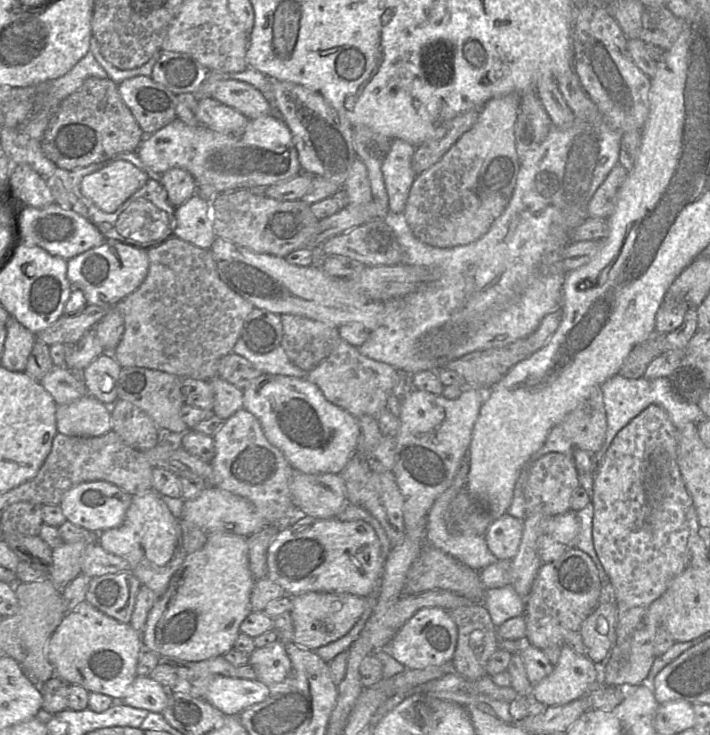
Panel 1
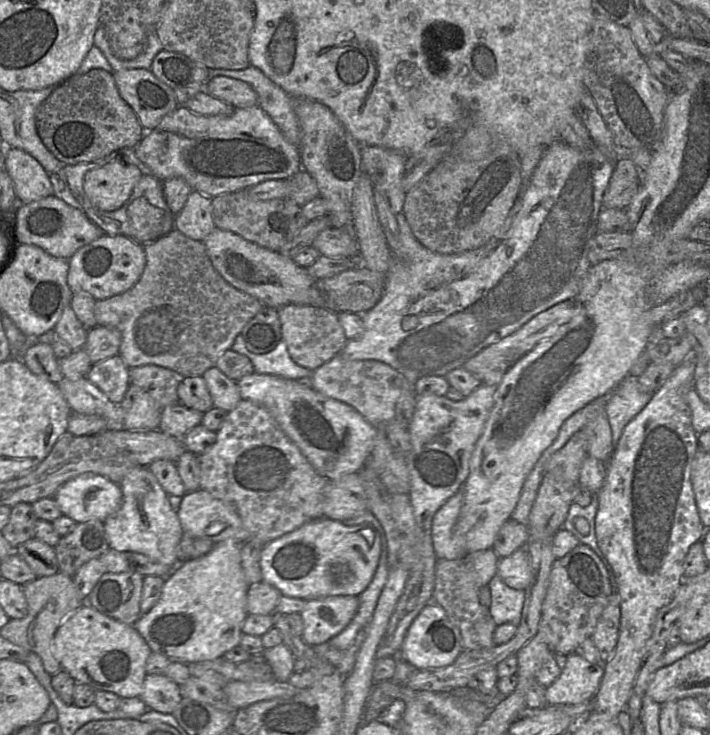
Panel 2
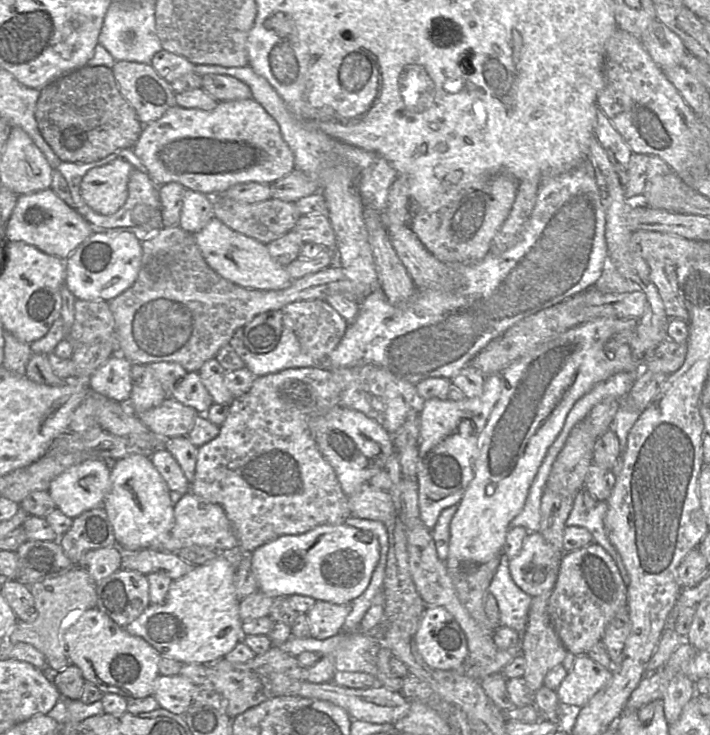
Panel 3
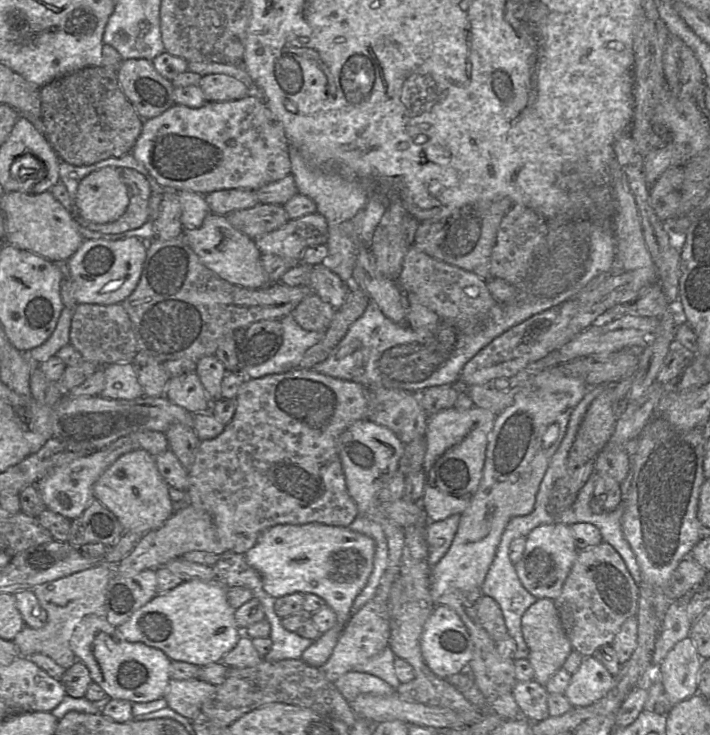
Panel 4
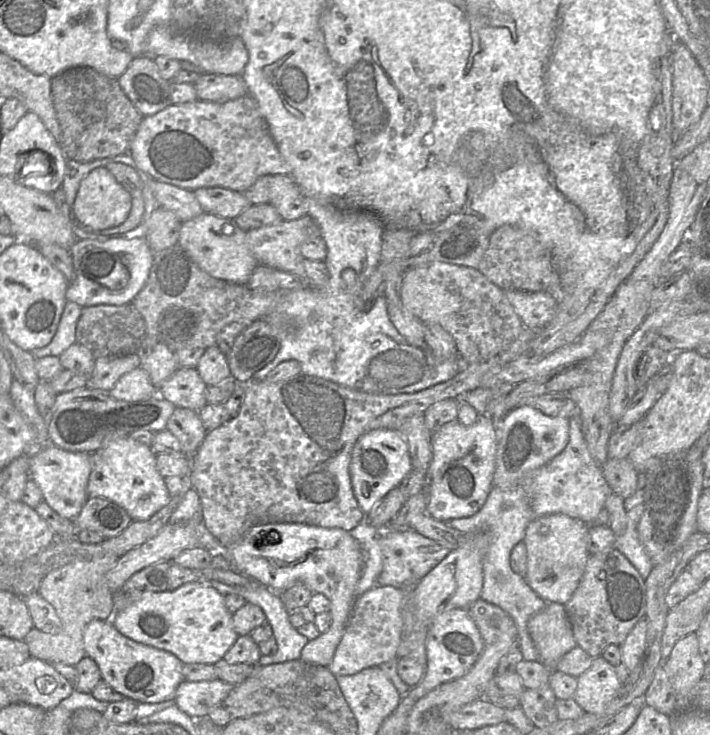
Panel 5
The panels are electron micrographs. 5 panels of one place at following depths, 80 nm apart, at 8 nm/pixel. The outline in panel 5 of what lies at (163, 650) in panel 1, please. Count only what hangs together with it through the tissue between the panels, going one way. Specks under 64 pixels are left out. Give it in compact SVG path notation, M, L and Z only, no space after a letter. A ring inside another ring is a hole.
M197 581L183 584L173 591L146 593L139 600L114 614L110 622L123 636L170 652L183 663L215 665L239 638L233 629L232 615L227 610L224 596L219 591L203 581Z

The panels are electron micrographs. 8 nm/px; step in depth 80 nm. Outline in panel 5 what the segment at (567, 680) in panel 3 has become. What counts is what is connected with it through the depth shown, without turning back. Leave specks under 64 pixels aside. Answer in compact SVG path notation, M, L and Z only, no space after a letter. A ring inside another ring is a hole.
M601 656L593 658L591 666L577 677L577 688L573 699L588 713L600 714L609 703L619 694L621 682L615 669Z

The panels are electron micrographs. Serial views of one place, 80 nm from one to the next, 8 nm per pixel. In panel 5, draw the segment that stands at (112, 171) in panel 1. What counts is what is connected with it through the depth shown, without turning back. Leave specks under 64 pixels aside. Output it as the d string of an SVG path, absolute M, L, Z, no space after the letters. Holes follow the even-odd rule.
M106 167L92 170L80 182L74 201L76 218L94 230L105 230L122 224L131 210L131 196Z

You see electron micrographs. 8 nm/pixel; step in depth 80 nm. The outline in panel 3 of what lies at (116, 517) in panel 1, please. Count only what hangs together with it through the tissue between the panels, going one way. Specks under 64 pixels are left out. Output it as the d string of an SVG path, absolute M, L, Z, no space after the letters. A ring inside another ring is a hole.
M86 460L71 466L58 475L50 484L49 495L66 516L74 519L81 513L103 505L103 500L110 488L110 465L103 460Z

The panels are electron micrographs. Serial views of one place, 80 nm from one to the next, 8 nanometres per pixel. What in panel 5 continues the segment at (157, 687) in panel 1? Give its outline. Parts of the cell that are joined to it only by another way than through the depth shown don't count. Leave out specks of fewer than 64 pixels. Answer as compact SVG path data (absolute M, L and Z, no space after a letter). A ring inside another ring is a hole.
M219 679L212 681L183 681L176 690L174 704L193 719L207 718L208 713L221 703L231 692L234 685Z

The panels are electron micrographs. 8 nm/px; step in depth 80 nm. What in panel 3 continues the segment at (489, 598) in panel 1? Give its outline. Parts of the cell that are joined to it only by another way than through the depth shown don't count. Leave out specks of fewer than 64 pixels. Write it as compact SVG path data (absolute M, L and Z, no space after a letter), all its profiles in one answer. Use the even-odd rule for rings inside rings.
M502 552L499 557L500 563L488 586L488 593L492 594L497 602L500 626L515 630L519 639L522 639L532 597L512 580L509 558Z

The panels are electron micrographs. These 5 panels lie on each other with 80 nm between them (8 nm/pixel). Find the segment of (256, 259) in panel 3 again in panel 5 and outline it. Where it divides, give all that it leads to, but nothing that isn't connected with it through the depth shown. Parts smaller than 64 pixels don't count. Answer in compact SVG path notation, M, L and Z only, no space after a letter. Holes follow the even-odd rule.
M203 213L181 223L178 243L210 276L230 283L246 284L259 265L246 241L246 232L234 220Z

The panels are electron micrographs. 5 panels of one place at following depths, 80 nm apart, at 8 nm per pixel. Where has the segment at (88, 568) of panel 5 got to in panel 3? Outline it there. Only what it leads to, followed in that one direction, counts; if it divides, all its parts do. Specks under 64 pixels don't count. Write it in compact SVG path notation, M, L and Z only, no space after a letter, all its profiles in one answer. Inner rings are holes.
M76 566L61 575L27 586L34 597L38 617L33 622L18 620L6 639L11 643L33 645L45 655L48 667L59 671L71 663L64 647L63 635L83 611L96 607L97 583L84 568Z

